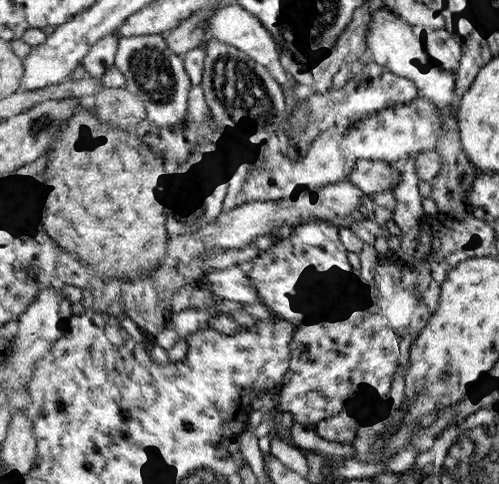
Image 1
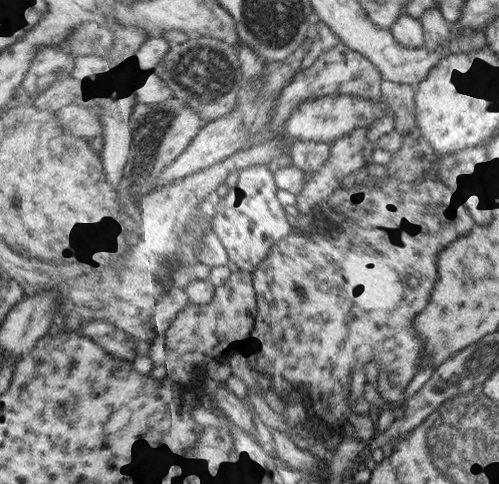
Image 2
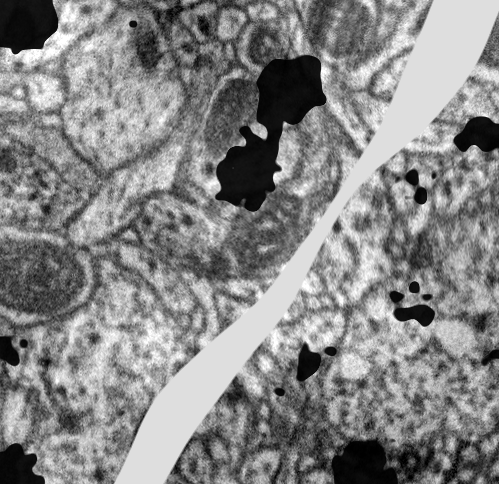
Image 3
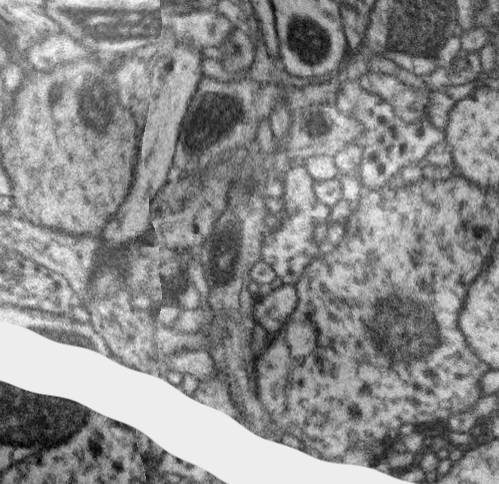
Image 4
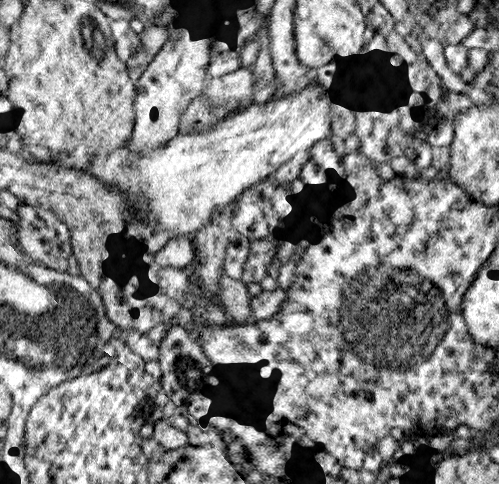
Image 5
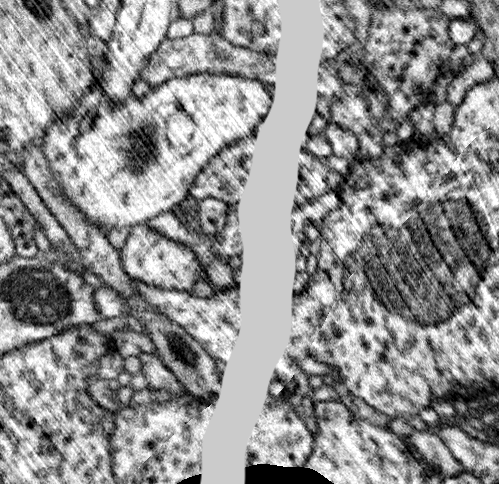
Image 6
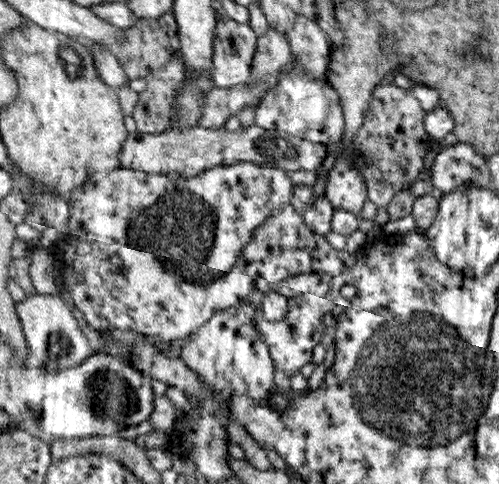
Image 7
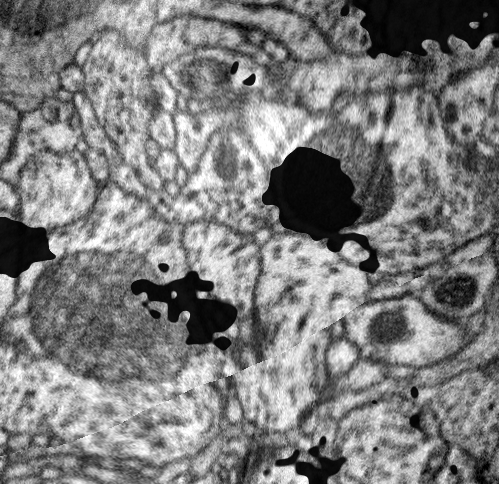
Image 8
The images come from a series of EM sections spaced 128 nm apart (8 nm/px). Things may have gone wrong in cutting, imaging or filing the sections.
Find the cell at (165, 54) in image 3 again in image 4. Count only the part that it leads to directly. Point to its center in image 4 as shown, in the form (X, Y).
(72, 163)

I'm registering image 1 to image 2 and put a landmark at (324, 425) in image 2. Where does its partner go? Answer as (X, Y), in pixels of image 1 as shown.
(349, 459)

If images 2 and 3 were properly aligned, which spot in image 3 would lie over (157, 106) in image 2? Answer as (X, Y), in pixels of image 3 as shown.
(233, 83)

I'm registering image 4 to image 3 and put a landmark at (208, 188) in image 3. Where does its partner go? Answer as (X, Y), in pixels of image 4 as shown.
(182, 223)

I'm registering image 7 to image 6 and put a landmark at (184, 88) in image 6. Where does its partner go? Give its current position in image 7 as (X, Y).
(225, 180)

